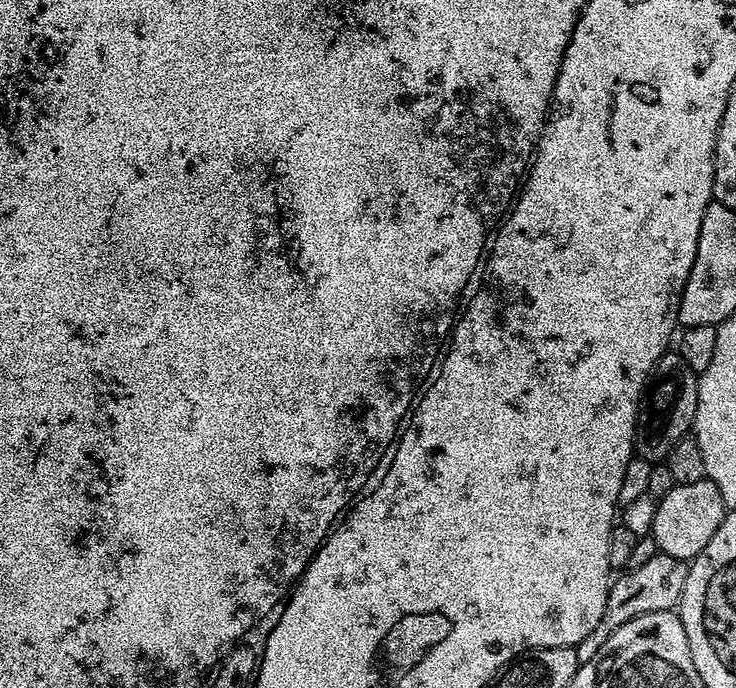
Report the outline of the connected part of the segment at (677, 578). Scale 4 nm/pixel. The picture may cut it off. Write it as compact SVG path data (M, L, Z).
M657 551L656 556L650 558L650 562L642 562L642 566L637 568L629 567L627 571L617 576L620 577L617 580L615 577L611 581L606 598L606 610L602 610L602 618L598 618L598 626L594 626L594 630L590 630L590 634L586 634L586 638L582 638L582 642L575 647L576 657L582 662L594 658L594 654L598 654L606 638L610 638L610 634L614 634L618 626L642 614L673 611L679 605L682 590L686 586L688 564L673 556L667 556L662 551Z

